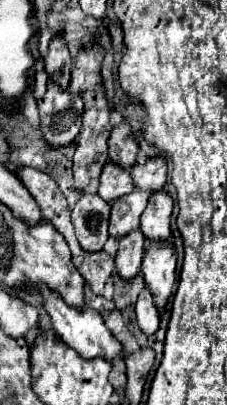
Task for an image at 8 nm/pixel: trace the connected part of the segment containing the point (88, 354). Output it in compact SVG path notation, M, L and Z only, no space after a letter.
M41 288L41 294L45 296L45 308L51 316L51 324L53 328L57 330L59 338L71 346L73 350L77 350L83 358L105 358L109 362L113 360L121 360L125 358L125 348L123 344L111 334L111 330L105 326L101 314L89 306L83 306L83 308L69 308L61 296L57 296L55 292L49 292L47 288Z

